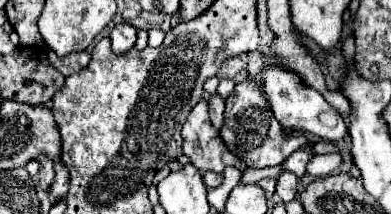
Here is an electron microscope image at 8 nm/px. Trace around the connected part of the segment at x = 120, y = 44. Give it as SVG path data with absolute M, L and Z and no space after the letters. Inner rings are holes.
M118 23L110 31L110 39L112 39L112 51L114 53L126 53L136 43L136 29L130 23Z

